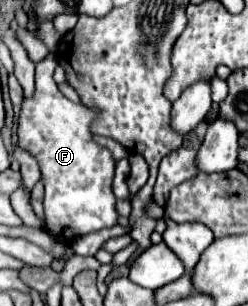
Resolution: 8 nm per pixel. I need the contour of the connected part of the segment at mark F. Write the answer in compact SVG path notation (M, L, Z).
M55 55L37 63L35 93L25 99L19 115L19 147L25 147L40 167L45 183L45 231L57 245L73 245L75 239L117 225L115 195L111 191L115 161L111 153L93 141L89 131L95 113L83 103L69 101L57 87L53 71Z

